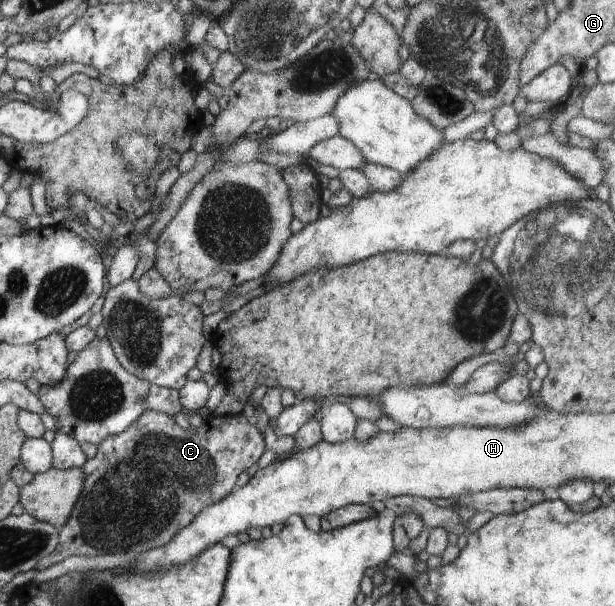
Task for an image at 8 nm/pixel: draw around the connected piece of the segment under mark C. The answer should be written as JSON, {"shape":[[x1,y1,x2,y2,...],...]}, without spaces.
{"shape":[[157,410,143,412,123,432,109,436,97,448,95,456,82,466,85,484,69,520,59,528,59,544,37,563,35,570,45,570,69,556,137,556,169,544,203,508,229,496,239,474,253,466,266,451,263,434,241,412,237,416,205,414,201,426,183,429,173,417]]}

